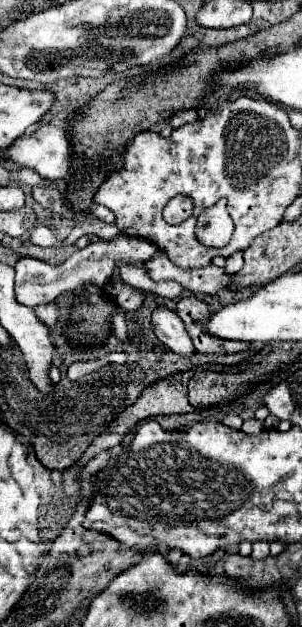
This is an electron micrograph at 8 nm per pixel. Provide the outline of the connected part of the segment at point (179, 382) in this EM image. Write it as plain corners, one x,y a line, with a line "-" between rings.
187,371
181,377
161,379
151,385
151,391
141,393
141,409
145,417
149,415
171,415
171,413
189,413
193,405
187,401
187,381
191,379
193,371

